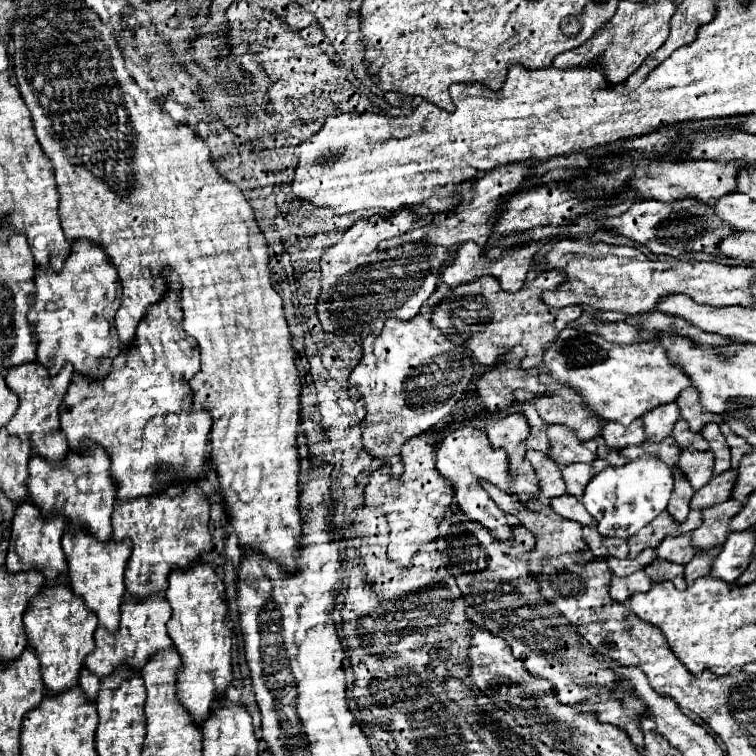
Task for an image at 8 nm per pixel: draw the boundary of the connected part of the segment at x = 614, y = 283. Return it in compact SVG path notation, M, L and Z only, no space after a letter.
M556 239L554 247L544 255L542 265L564 275L564 283L554 291L544 291L540 299L550 307L590 305L598 311L620 311L638 315L654 311L660 297L684 293L700 305L754 305L748 285L754 277L752 267L720 265L706 261L650 261L636 247L590 243L584 239Z

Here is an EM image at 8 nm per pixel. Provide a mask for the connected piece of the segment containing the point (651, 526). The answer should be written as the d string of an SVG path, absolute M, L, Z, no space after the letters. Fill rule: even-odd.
M662 511L652 523L648 523L648 527L644 527L644 531L640 531L640 533L632 535L632 539L628 539L628 545L630 545L628 559L634 559L646 547L656 547L668 535L684 535L688 531L694 531L700 523L702 523L700 511L690 511L688 521L684 521L684 523L674 521L668 515L668 511Z

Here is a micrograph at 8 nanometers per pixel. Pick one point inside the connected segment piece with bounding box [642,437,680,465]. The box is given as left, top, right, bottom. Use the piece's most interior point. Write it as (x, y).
(668, 450)

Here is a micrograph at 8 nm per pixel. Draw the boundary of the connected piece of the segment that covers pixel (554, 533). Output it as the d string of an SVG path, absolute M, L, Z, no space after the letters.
M530 499L528 503L524 503L524 509L516 517L528 531L532 531L532 535L536 539L536 545L532 551L544 551L544 555L584 555L582 527L574 521L556 515L540 499Z

